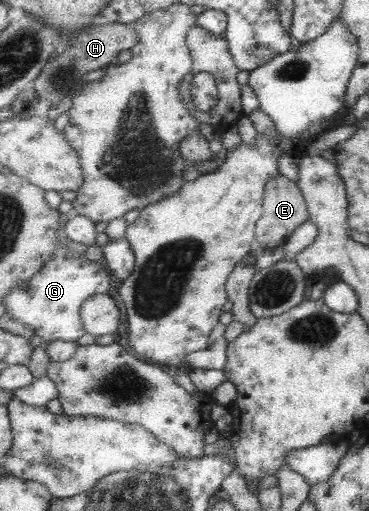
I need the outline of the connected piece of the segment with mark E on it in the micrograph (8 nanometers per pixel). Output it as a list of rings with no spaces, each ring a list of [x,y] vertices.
[[[279,175],[267,185],[266,195],[263,197],[263,217],[256,225],[256,244],[263,249],[287,245],[287,242],[295,234],[295,230],[310,219],[310,211],[303,196],[298,183],[289,181],[283,175]]]

